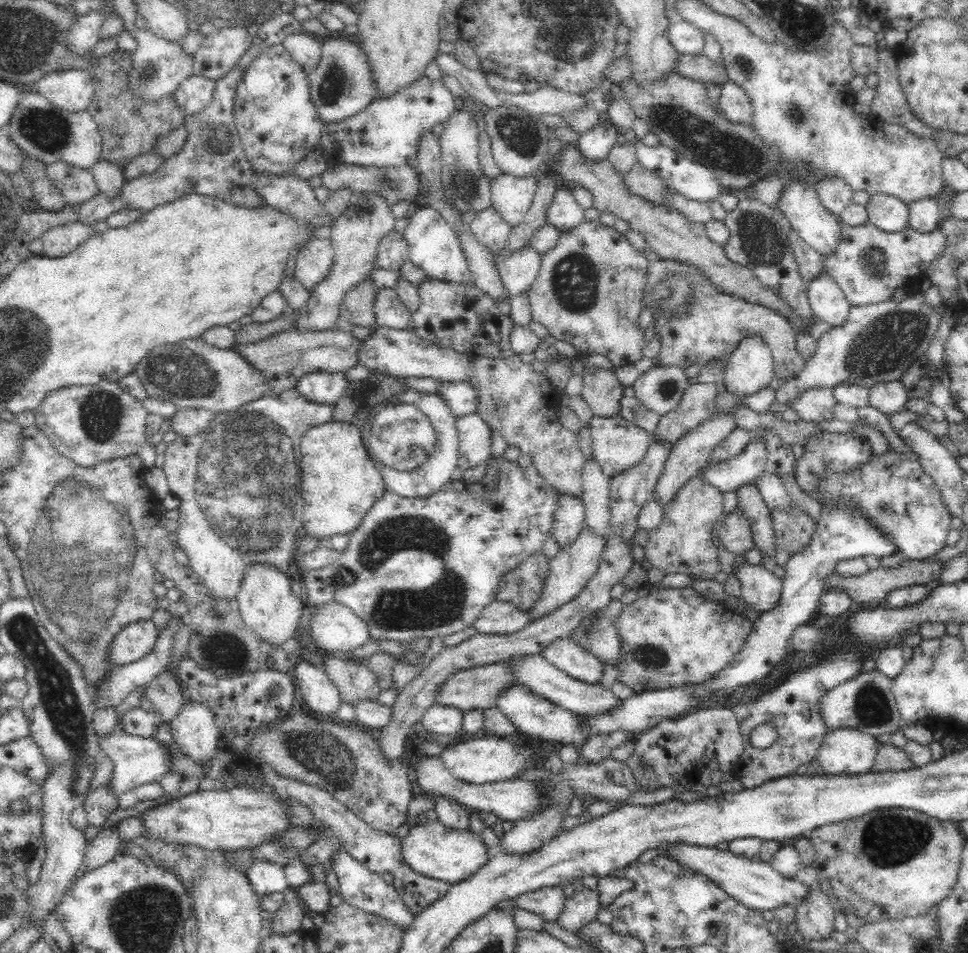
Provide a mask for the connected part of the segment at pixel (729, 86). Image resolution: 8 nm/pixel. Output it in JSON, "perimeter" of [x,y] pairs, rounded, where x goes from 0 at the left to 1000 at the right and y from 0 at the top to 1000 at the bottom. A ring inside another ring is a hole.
{"perimeter":[[[754,84],[746,87],[746,99],[740,109],[753,128],[771,130],[778,128],[778,110],[773,98]]]}

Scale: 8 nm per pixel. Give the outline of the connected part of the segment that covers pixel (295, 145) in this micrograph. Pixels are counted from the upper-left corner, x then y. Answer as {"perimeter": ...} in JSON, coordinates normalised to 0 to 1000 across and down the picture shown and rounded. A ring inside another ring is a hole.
{"perimeter":[[[282,46],[258,66],[242,99],[243,132],[250,156],[264,183],[299,185],[306,172],[327,154],[335,128],[321,106],[315,73],[291,46]]]}

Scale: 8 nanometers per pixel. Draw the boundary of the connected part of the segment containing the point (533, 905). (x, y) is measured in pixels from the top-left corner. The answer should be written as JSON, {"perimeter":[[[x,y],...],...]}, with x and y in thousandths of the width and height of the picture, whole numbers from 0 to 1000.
{"perimeter":[[[581,929],[557,932],[530,942],[530,951],[558,959],[564,966],[574,966],[583,955],[584,944]]]}

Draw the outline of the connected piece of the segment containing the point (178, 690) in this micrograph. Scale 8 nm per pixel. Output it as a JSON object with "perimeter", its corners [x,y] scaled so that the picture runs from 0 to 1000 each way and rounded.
{"perimeter":[[[171,702],[151,720],[152,732],[157,737],[159,746],[165,748],[165,752],[171,761],[180,756],[192,737],[186,712],[182,710],[183,707]]]}

